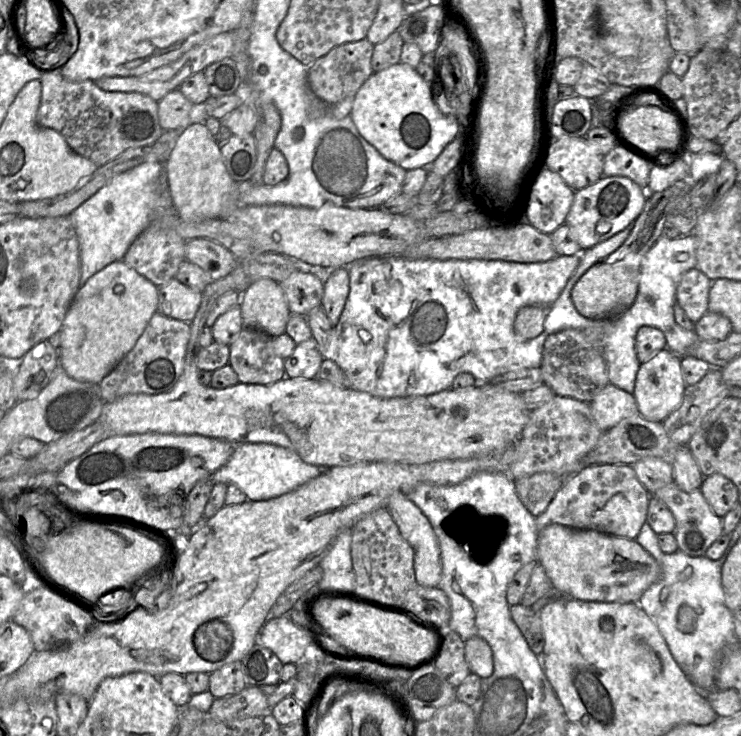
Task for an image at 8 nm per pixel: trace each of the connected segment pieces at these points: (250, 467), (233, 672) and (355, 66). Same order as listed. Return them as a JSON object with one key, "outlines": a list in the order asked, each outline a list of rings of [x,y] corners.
{"outlines":[[[[244,443],[212,475],[212,483],[237,485],[250,501],[268,500],[286,494],[319,476],[327,468],[305,463],[297,453],[270,443]]],[[[241,661],[226,664],[209,674],[208,690],[215,699],[237,694],[246,687]]],[[[366,38],[346,42],[331,49],[307,67],[308,84],[312,92],[323,102],[333,105],[346,97],[354,96],[366,79],[374,73],[371,58],[374,45]]]]}

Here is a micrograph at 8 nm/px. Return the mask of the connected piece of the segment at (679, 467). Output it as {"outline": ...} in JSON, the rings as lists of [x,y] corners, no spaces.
{"outline":[[[687,445],[680,446],[672,463],[674,482],[685,492],[701,489],[704,476]]]}

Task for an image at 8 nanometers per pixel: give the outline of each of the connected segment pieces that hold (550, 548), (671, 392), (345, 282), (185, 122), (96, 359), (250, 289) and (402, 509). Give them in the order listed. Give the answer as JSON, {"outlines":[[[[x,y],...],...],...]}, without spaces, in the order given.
{"outlines":[[[[550,524],[539,532],[537,559],[551,579],[553,589],[563,596],[586,601],[637,603],[662,574],[657,560],[636,539],[596,530],[574,529],[560,524]]],[[[668,348],[658,351],[648,361],[640,364],[637,373],[633,395],[637,403],[638,413],[650,421],[664,421],[680,405],[686,387],[681,357]]],[[[347,267],[330,271],[323,283],[322,308],[333,327],[339,321],[349,294],[349,275]]],[[[177,89],[169,92],[158,101],[158,119],[161,128],[167,130],[186,129],[189,125],[189,113],[192,109],[191,103]]],[[[123,260],[111,263],[94,274],[77,291],[64,318],[59,364],[73,379],[99,384],[133,348],[152,315],[158,311],[158,287]]],[[[268,278],[254,281],[243,292],[240,308],[243,327],[261,330],[272,338],[286,332],[291,312],[280,283]]],[[[396,491],[391,495],[386,507],[397,524],[401,535],[413,548],[417,583],[425,587],[438,587],[442,577],[441,551],[431,523],[408,496],[401,491]]]]}

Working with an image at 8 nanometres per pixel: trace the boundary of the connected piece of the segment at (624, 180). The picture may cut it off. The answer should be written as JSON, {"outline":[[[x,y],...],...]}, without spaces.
{"outline":[[[603,176],[594,184],[575,191],[565,224],[582,250],[586,250],[631,226],[642,211],[647,195],[646,188],[627,177]]]}

